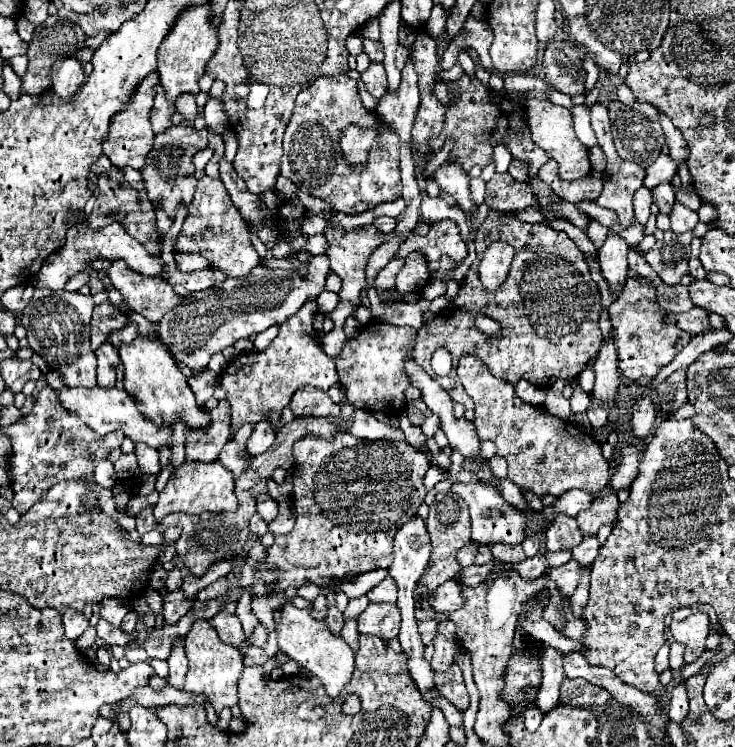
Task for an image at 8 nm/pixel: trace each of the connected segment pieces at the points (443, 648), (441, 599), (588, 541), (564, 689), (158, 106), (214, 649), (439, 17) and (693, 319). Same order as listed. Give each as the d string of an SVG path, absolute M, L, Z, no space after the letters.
M441 633L435 635L433 645L435 645L435 655L431 659L431 669L437 671L437 673L443 673L443 671L447 671L451 667L457 645L455 645L455 641L447 641Z
M451 579L445 581L439 589L435 589L429 597L429 605L437 611L437 613L449 613L455 611L463 605L463 587Z
M593 535L593 537L585 537L583 543L577 545L571 553L573 553L573 559L575 559L575 561L591 565L591 563L595 561L597 553L599 553L599 547L601 547L601 543L599 543L599 539Z
M565 677L561 683L561 703L571 707L593 707L605 705L611 697L607 697L605 689L599 689L583 679Z
M157 85L157 95L151 109L151 123L153 123L155 133L163 133L163 129L171 125L171 113L173 113L173 105L165 99L163 87Z
M199 619L193 623L193 627L189 629L189 633L183 641L183 647L185 647L185 655L189 659L185 691L197 693L197 695L199 693L207 695L217 713L221 713L223 707L237 705L237 681L243 671L243 653L237 647L223 643L219 639L217 631L211 627L211 623L205 619Z
M433 5L431 17L427 21L427 33L431 37L439 37L445 33L445 9L441 5Z
M693 307L687 313L675 315L675 323L679 325L679 329L683 329L687 333L695 333L695 335L697 333L705 333L705 331L711 329L707 325L707 311L705 309L699 309L699 307Z

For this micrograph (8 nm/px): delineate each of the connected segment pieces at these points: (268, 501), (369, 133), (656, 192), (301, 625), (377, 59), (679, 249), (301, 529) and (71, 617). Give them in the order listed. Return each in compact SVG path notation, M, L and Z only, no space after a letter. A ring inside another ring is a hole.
M263 495L257 501L257 513L265 523L271 523L277 517L277 503L269 495Z
M347 127L347 131L341 137L341 147L351 165L363 165L367 153L371 151L371 145L375 143L375 129L357 129Z
M667 183L665 185L657 185L653 189L653 201L657 203L657 207L659 207L661 213L669 213L671 205L675 203L675 191L673 191L673 187L667 185Z
M287 589L285 591L285 605L281 607L281 617L275 623L275 631L277 631L277 641L279 641L279 651L285 653L287 657L291 657L293 661L297 661L301 667L305 667L307 671L311 671L315 677L321 679L325 691L329 697L339 697L343 687L351 681L353 675L353 663L355 663L355 653L351 651L351 647L341 639L331 635L331 631L327 629L325 621L319 621L315 617L309 615L309 611L301 611L297 609L291 599L295 597L295 589Z
M363 39L363 43L365 43L365 53L369 55L369 59L373 61L373 63L381 63L383 61L383 45L381 43L377 43L377 41L371 41L371 39Z
M665 231L665 239L657 241L655 247L645 255L653 271L669 285L677 283L687 273L689 251L691 251L691 233L673 233Z
M338 433L335 435L335 441L315 441L313 437L305 437L303 441L299 441L299 445L295 445L295 467L293 467L293 509L297 513L297 523L295 523L295 529L289 533L289 535L281 535L275 539L275 543L267 549L267 567L269 569L275 569L279 571L279 577L277 577L277 587L279 589L287 589L287 587L303 587L307 583L313 583L313 585L325 585L329 579L333 577L357 577L361 573L367 573L367 571L373 571L373 569L389 569L391 567L391 561L393 561L393 537L395 533L401 529L403 523L407 523L419 509L419 505L423 503L427 491L423 487L423 477L429 469L429 463L427 459L415 449L411 447L409 443L395 443L395 441L368 441L366 439L358 439L351 436L348 433Z
M67 609L63 613L63 627L65 627L65 635L75 641L89 627L89 621L87 621L87 617L83 613L77 613L73 609Z

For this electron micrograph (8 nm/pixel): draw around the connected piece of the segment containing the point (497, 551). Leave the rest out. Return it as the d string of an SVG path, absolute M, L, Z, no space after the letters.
M491 543L491 553L493 559L499 559L503 563L519 563L525 559L525 553L517 545L503 545L503 543Z

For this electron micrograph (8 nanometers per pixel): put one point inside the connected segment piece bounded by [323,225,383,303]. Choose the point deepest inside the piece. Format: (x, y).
(348, 251)

